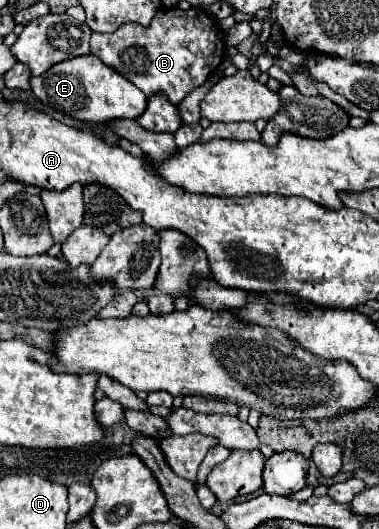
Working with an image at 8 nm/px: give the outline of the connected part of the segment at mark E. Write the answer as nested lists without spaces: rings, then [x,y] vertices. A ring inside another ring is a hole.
[[[81,55],[77,59],[67,59],[65,63],[53,65],[45,75],[31,77],[31,89],[37,99],[45,105],[91,123],[105,123],[113,119],[137,119],[147,107],[147,95],[137,91],[133,83],[117,75],[109,65],[101,63],[95,55]]]

